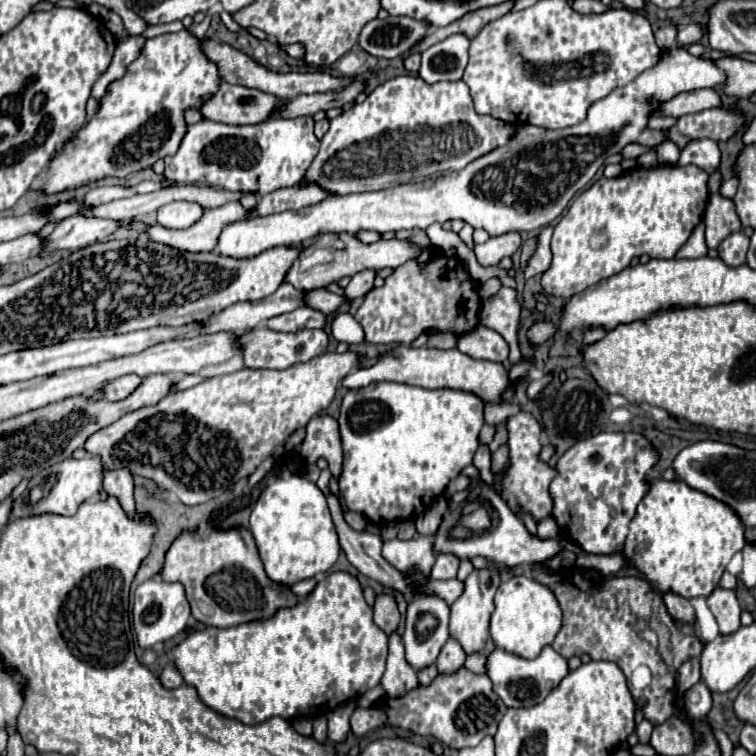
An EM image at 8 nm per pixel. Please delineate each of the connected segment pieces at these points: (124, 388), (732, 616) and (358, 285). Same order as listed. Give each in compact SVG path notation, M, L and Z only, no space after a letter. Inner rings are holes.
M123 375L119 379L113 379L109 383L105 383L105 399L107 401L119 401L125 399L129 393L133 393L133 389L137 389L137 385L141 383L141 377L137 375Z
M715 589L707 597L707 605L709 605L711 613L715 615L715 619L719 623L719 631L723 635L735 633L741 627L741 607L739 607L735 591Z
M361 271L357 275L351 277L351 285L345 287L345 297L349 301L363 297L369 289L373 289L373 279L375 279L375 271Z

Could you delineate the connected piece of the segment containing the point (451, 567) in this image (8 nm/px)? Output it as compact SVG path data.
M439 553L437 561L431 569L431 577L433 579L455 579L459 569L459 559L451 553Z

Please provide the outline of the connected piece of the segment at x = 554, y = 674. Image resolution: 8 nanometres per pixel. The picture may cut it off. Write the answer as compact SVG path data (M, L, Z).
M545 645L539 657L535 657L533 661L495 647L487 655L485 667L487 667L489 679L493 681L493 691L503 699L507 707L533 707L541 703L549 695L549 691L557 687L559 681L569 673L567 659L561 657L551 645Z

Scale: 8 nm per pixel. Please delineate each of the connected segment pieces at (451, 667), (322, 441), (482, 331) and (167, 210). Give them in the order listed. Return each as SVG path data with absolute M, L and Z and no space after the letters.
M449 637L447 643L443 645L443 649L441 649L435 665L437 665L439 673L453 673L453 671L457 671L463 665L465 657L467 655L465 655L461 643L455 637Z
M317 415L307 423L307 437L301 445L301 455L308 464L316 463L319 457L327 459L329 471L339 477L341 473L341 439L337 419L331 415Z
M479 325L473 333L459 337L457 349L473 359L485 359L493 363L503 363L509 357L509 343L493 329Z
M173 201L163 205L157 211L157 221L163 227L169 229L185 229L193 223L197 223L203 215L203 207L199 203L191 203L191 201Z

